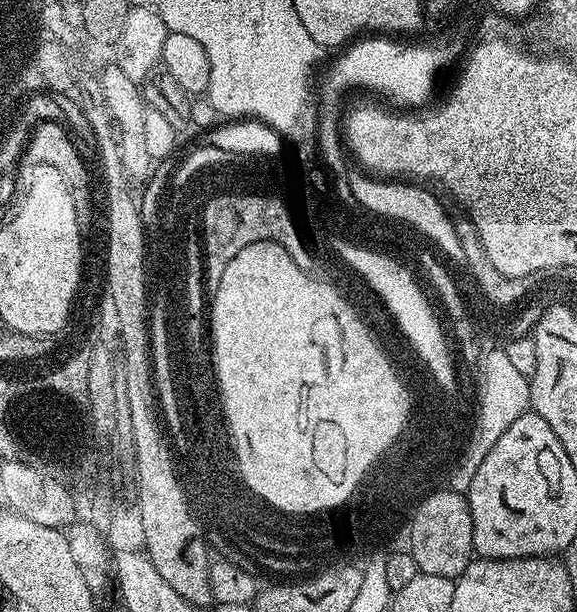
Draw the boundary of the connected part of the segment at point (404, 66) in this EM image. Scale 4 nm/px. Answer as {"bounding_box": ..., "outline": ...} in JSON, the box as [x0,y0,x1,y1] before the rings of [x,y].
{"bounding_box":[316,37,446,190],"outline":[[[364,37],[356,42],[353,42],[350,46],[347,46],[342,52],[344,52],[334,63],[334,65],[329,69],[328,73],[325,75],[322,81],[322,93],[320,95],[320,123],[316,125],[316,141],[320,143],[320,149],[322,151],[322,157],[326,163],[325,168],[327,172],[329,171],[333,174],[334,185],[337,189],[343,190],[344,186],[348,183],[348,175],[350,172],[349,165],[346,165],[344,159],[344,147],[340,145],[340,127],[336,125],[338,121],[338,99],[341,97],[342,93],[346,89],[370,89],[372,91],[377,90],[378,92],[388,95],[406,105],[406,107],[418,107],[418,105],[424,102],[430,95],[436,75],[444,69],[440,63],[440,57],[446,57],[446,55],[440,55],[440,53],[434,52],[436,47],[435,44],[428,43],[427,45],[410,45],[404,47],[400,43],[396,43],[394,39],[389,39],[386,37]]]}

